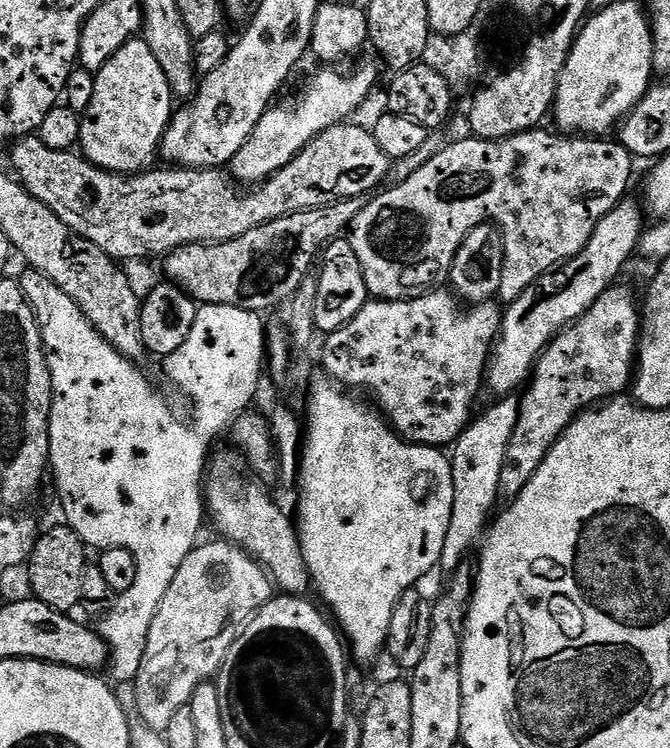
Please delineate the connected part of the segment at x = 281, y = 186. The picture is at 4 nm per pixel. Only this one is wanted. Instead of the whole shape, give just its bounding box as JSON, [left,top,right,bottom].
[11,122,390,260]

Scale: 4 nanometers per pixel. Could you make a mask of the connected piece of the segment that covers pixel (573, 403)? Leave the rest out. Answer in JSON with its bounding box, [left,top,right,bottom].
[500,287,642,501]

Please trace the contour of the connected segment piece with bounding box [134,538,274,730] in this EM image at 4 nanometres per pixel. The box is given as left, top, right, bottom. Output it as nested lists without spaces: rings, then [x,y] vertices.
[[[215,538],[209,544],[197,543],[192,553],[182,562],[174,582],[166,590],[162,603],[158,605],[158,614],[150,622],[150,638],[146,642],[146,654],[142,654],[142,666],[134,681],[136,701],[134,707],[142,714],[146,726],[163,730],[170,726],[174,714],[188,706],[194,690],[200,684],[209,683],[224,665],[230,646],[240,637],[249,622],[256,617],[256,611],[274,595],[271,575],[265,572],[260,563],[248,552],[243,552],[236,544],[229,544],[223,538]]]

